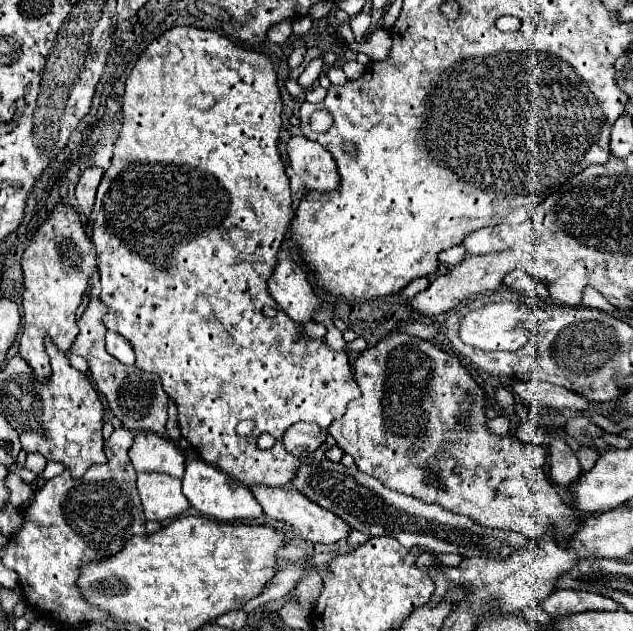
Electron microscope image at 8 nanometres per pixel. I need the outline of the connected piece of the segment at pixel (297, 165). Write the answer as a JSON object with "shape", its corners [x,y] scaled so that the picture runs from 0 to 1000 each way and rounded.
{"shape":[[[460,217],[453,227],[453,246],[466,277],[488,303],[523,306],[526,300],[536,300],[539,284],[529,252],[510,230],[488,223],[485,217]]]}

